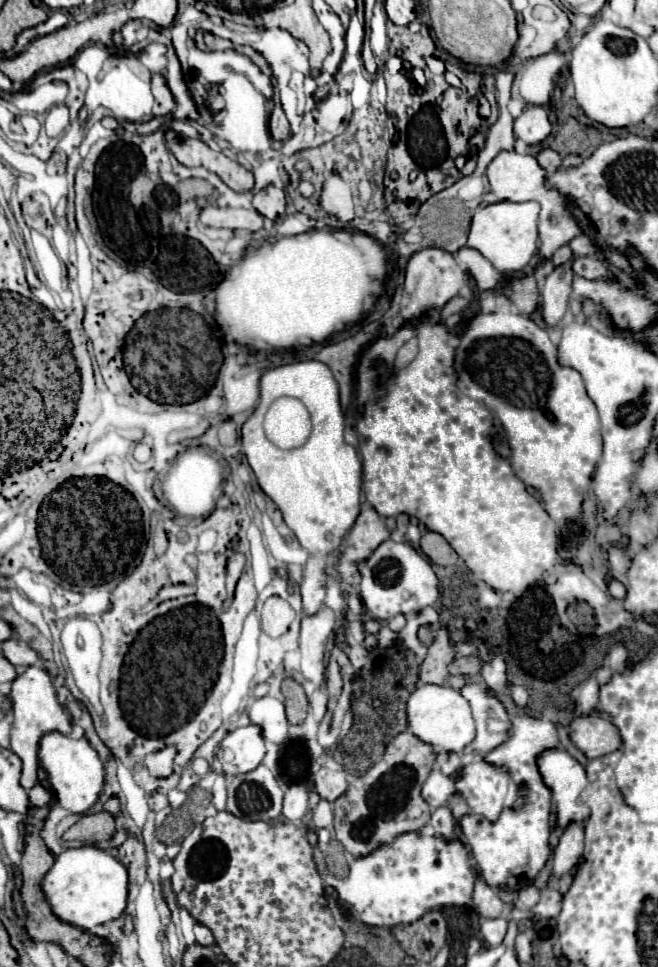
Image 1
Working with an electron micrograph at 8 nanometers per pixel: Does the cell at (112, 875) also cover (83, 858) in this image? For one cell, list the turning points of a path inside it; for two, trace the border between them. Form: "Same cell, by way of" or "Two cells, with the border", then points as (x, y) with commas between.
Same cell, by way of (98, 867)

